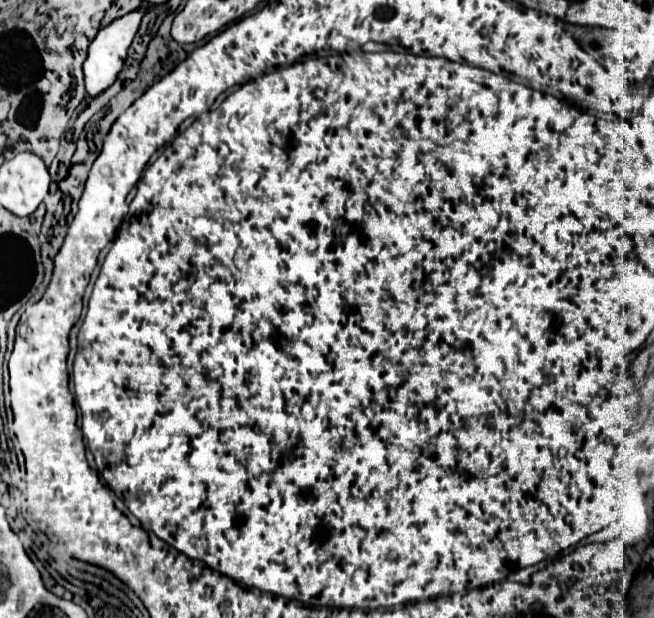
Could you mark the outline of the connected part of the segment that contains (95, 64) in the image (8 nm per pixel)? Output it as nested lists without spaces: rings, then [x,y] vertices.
[[[135,8],[129,14],[115,18],[113,22],[109,22],[107,26],[99,28],[99,32],[95,34],[95,38],[89,44],[89,52],[87,52],[87,60],[83,62],[83,74],[85,74],[85,86],[87,86],[87,94],[89,96],[97,96],[101,94],[105,88],[109,88],[109,84],[113,84],[113,80],[117,78],[117,72],[121,72],[123,68],[123,60],[127,56],[127,50],[137,34],[139,22],[145,14],[145,8]]]

